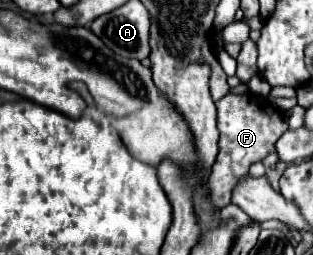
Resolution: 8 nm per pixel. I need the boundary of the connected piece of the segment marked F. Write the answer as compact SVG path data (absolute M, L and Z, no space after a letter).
M229 92L217 104L217 128L221 132L219 138L219 154L215 164L211 166L211 174L207 178L207 188L211 200L217 208L231 204L233 188L249 174L249 166L255 162L263 162L265 156L275 152L275 142L287 132L287 120L281 110L277 110L267 98L259 94L233 94Z

